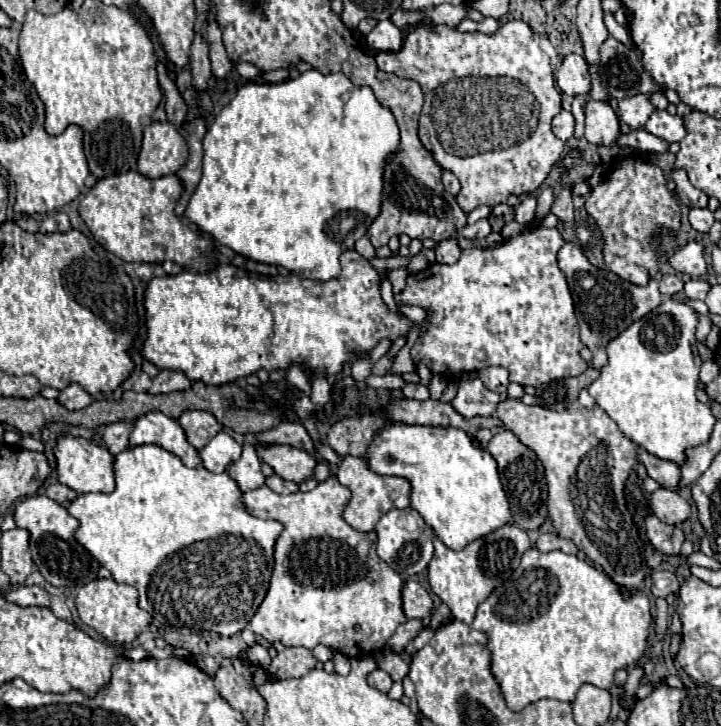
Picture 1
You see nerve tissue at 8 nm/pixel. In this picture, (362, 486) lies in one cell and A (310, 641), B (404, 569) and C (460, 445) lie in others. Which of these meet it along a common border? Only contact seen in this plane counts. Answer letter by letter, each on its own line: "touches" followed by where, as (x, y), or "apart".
A: touches (344, 507)
B: touches (387, 512)
C: touches (390, 475)

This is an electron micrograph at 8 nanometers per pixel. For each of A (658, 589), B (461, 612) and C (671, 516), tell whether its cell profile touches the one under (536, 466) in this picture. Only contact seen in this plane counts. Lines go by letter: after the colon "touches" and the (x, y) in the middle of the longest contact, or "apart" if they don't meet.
A: apart
B: touches (518, 527)
C: apart

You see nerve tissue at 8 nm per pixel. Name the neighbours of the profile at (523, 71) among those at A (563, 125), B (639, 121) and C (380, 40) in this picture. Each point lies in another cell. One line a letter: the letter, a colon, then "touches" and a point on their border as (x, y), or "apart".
A: touches (552, 131)
B: apart
C: touches (394, 50)

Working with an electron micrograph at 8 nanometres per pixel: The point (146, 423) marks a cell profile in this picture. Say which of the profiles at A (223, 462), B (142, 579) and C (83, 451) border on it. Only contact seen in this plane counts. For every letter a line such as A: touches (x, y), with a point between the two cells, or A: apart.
A: touches (200, 457)
B: touches (169, 451)
C: apart

